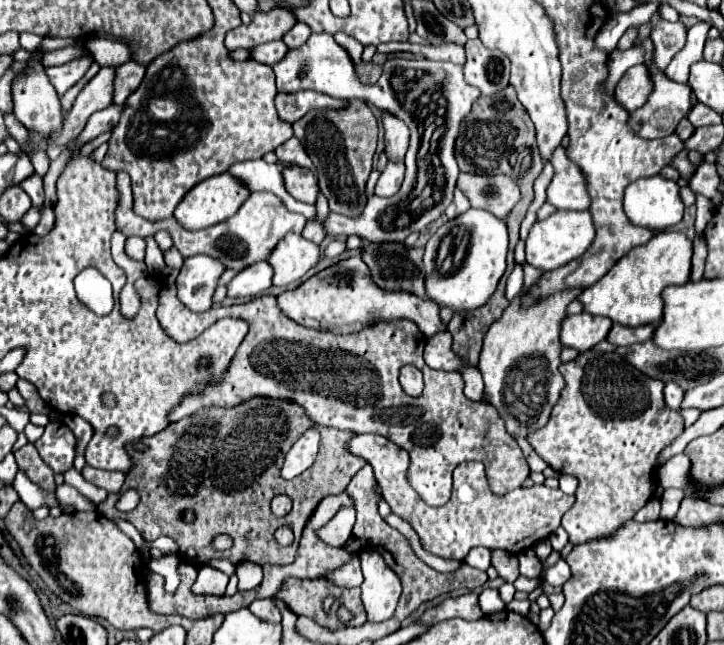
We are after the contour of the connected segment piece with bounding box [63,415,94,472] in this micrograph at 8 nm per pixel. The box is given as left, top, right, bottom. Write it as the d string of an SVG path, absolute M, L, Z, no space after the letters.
M66 415L63 418L63 423L72 429L76 437L76 457L73 466L77 471L81 472L86 464L85 449L94 434L94 429L88 422L76 415Z

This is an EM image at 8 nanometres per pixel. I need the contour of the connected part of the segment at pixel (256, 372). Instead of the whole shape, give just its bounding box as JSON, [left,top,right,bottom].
[172,295,528,507]

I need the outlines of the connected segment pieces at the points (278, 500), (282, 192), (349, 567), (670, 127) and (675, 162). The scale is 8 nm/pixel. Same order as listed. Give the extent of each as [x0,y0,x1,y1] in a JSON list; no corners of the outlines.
[[271,495,292,516],[228,159,318,221],[324,549,364,588],[628,37,690,139],[670,149,696,177]]

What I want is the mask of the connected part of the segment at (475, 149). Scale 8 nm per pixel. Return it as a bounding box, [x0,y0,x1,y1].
[454,85,544,273]

